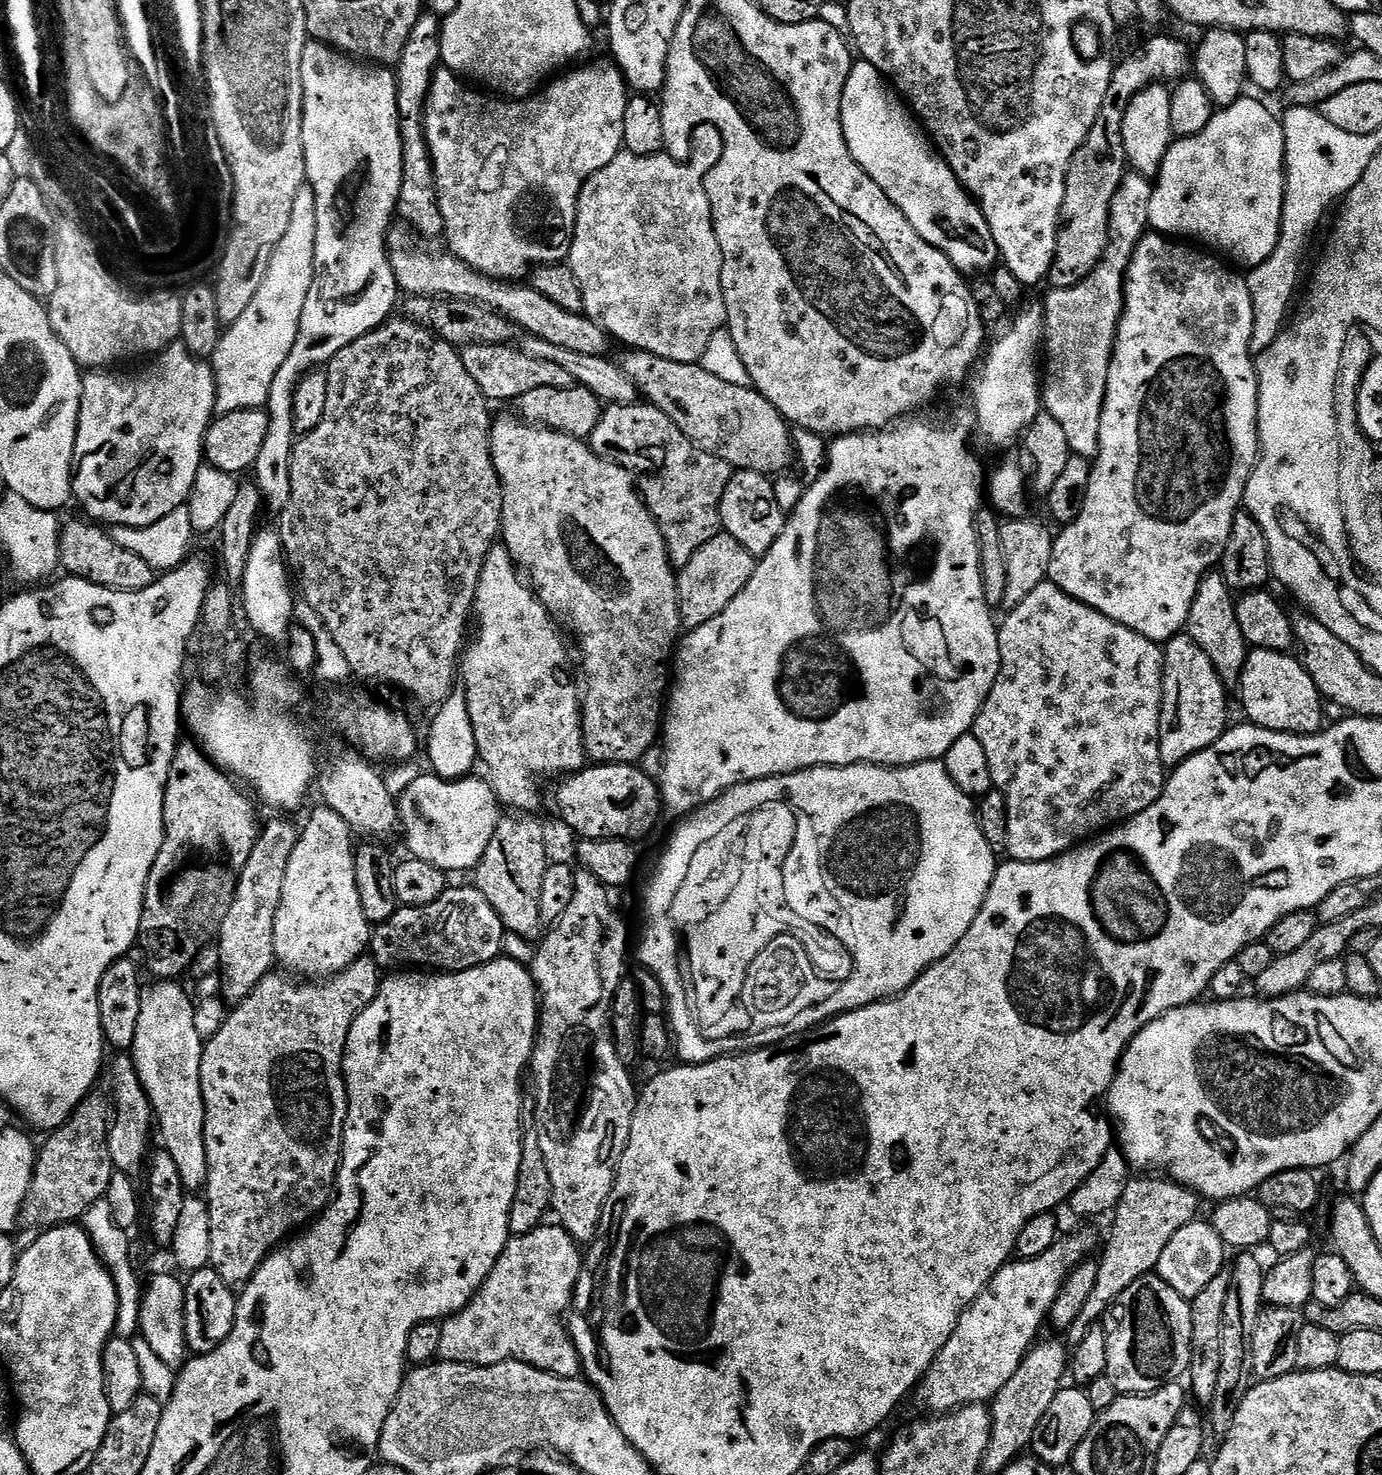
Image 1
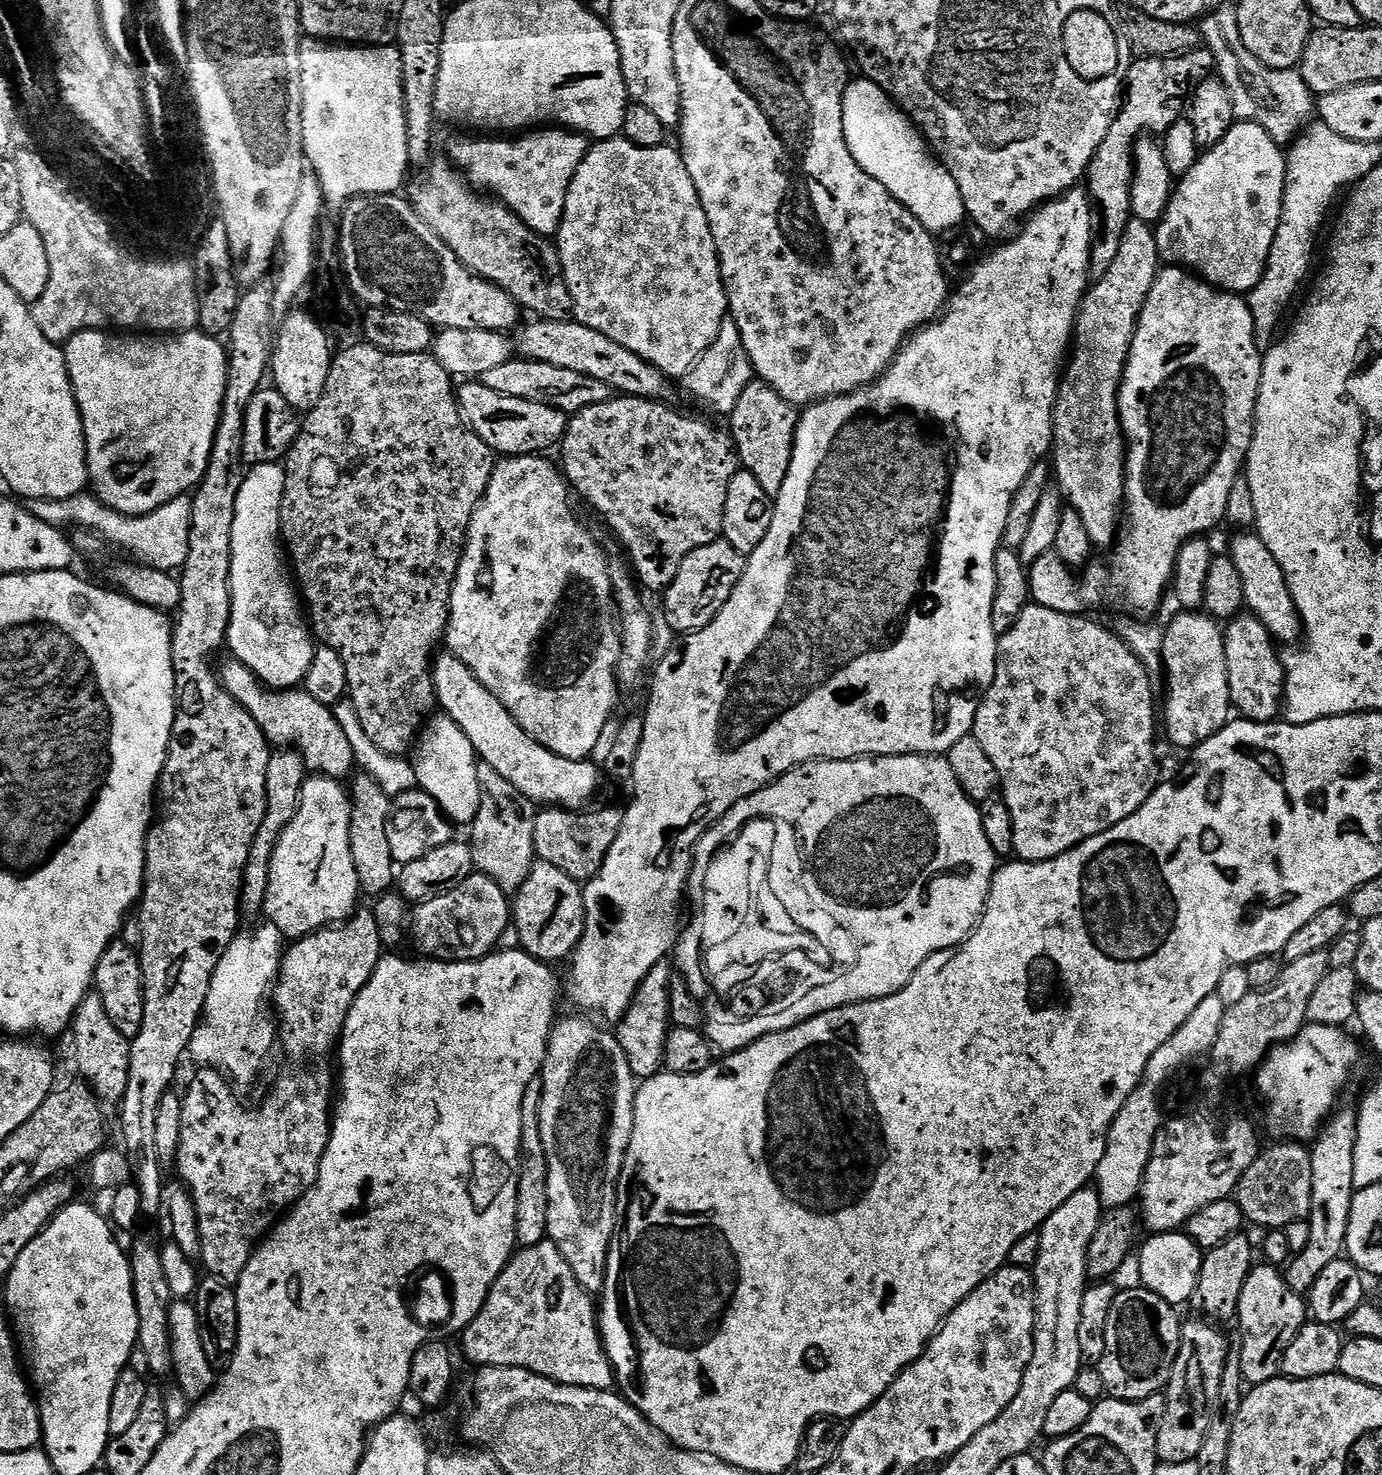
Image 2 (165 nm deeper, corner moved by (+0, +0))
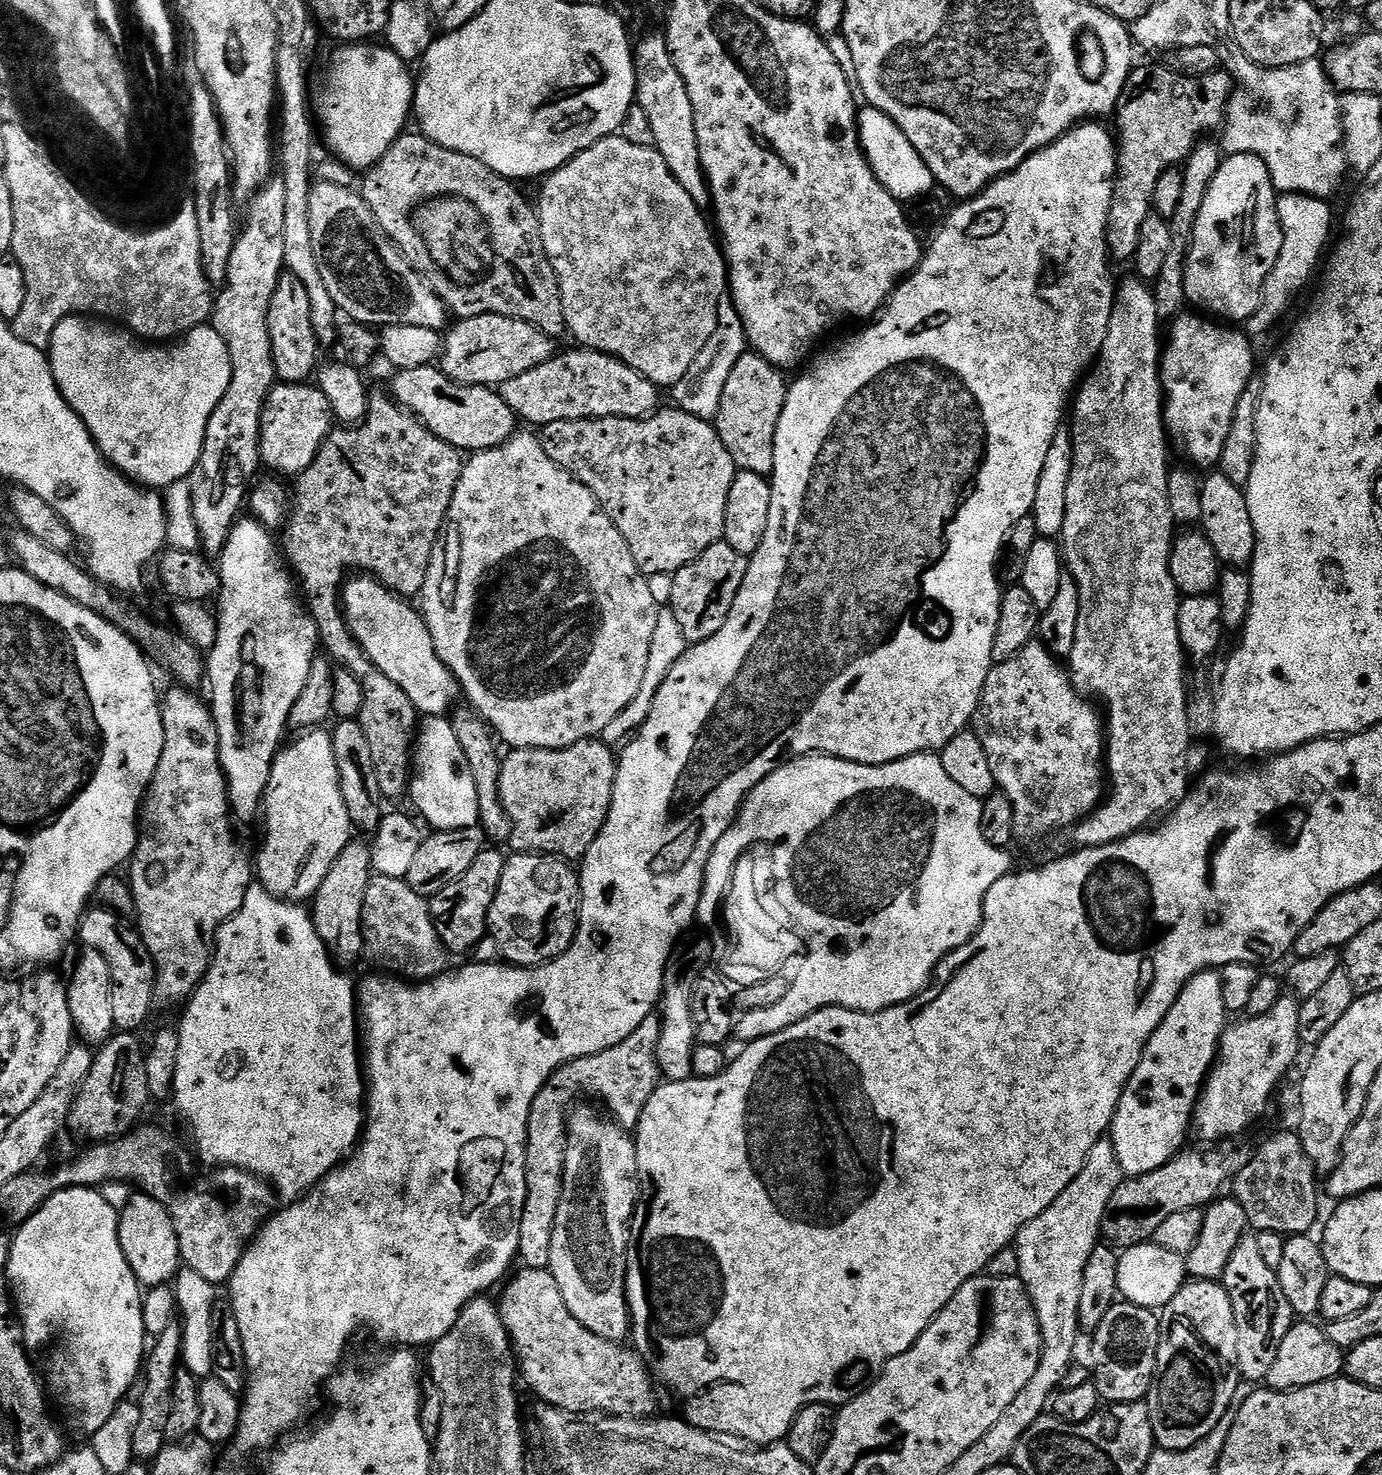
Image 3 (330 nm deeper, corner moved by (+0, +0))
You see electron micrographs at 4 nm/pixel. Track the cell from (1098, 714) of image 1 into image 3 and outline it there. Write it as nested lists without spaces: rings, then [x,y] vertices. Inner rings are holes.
[[[1028,644],[1014,658],[992,665],[976,708],[974,731],[990,758],[997,789],[1013,804],[1013,834],[1020,842],[1044,840],[1063,828],[1071,829],[1091,816],[1106,796],[1105,717],[1091,699],[1077,692],[1069,669],[1060,664],[1046,645]]]

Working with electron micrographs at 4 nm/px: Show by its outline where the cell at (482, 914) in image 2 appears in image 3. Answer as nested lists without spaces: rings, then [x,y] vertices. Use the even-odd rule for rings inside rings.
[[[496,846],[485,847],[478,854],[474,866],[466,870],[466,874],[458,882],[446,886],[437,896],[431,897],[430,907],[432,921],[438,930],[438,938],[442,938],[449,953],[468,952],[483,936],[489,935],[488,915],[494,902],[494,894],[498,890],[498,882],[502,882],[505,853],[500,853]]]

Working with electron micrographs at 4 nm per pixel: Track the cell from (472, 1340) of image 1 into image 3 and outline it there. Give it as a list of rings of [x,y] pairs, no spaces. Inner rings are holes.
[[[521,1267],[519,1271],[516,1277],[513,1275],[503,1285],[504,1293],[501,1294],[500,1300],[498,1299],[498,1307],[504,1329],[508,1331],[508,1338],[512,1342],[519,1375],[523,1383],[525,1380],[532,1387],[533,1394],[538,1399],[544,1400],[540,1402],[547,1407],[573,1414],[651,1417],[655,1413],[652,1411],[656,1408],[657,1385],[654,1383],[652,1373],[648,1371],[648,1365],[636,1355],[635,1351],[627,1347],[624,1349],[624,1346],[615,1341],[598,1338],[596,1334],[586,1330],[586,1326],[582,1326],[582,1322],[578,1322],[578,1318],[574,1318],[574,1314],[566,1310],[562,1290],[558,1290],[558,1282],[554,1282],[548,1268]]]

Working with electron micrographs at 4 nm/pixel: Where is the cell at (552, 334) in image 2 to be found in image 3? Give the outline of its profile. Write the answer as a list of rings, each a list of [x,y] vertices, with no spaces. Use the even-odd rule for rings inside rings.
[[[482,314],[454,324],[447,329],[448,336],[446,332],[443,337],[438,367],[459,384],[483,388],[499,386],[510,382],[510,378],[518,378],[518,374],[526,374],[526,370],[534,370],[534,366],[542,366],[542,362],[554,355],[553,337],[533,324],[509,316]]]

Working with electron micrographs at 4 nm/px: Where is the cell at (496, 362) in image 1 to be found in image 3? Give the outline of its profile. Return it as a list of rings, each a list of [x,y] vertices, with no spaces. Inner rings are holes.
[[[576,346],[573,349],[573,352],[557,351],[546,362],[542,362],[542,366],[534,366],[534,370],[526,370],[526,374],[518,374],[518,378],[510,378],[510,382],[499,385],[500,397],[523,423],[525,420],[528,424],[543,426],[563,420],[597,420],[598,418],[643,420],[644,417],[657,411],[662,395],[657,384],[650,382],[616,357],[607,356],[605,352],[594,352],[591,348],[583,346]]]

